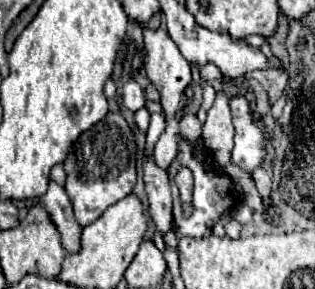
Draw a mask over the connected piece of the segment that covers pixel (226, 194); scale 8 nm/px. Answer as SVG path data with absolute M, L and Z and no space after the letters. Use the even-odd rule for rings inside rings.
M182 140L180 144L180 156L172 162L172 166L168 168L168 176L170 176L170 184L172 184L172 196L174 196L174 222L178 224L178 232L176 236L192 236L192 238L204 238L208 234L212 234L212 226L220 220L220 216L238 202L238 192L232 186L232 180L228 176L224 176L222 172L210 170L204 164L204 156L198 156L196 150ZM180 168L188 168L192 172L192 180L194 180L194 190L192 190L192 214L186 216L182 212L182 202L180 202L180 192L178 192L178 184L176 184L176 174L180 172Z

